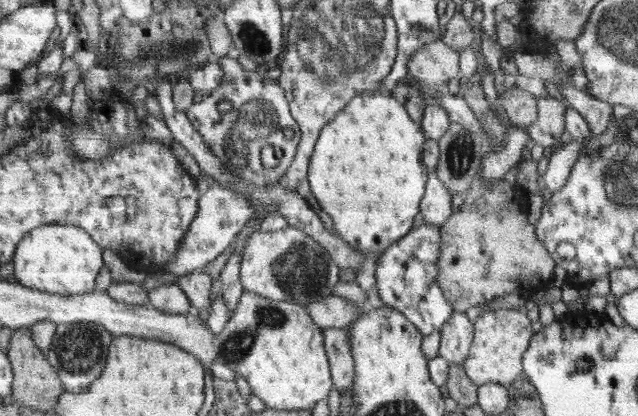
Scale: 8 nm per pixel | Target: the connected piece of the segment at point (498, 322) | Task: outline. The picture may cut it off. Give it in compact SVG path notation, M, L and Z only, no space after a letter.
M506 309L484 312L475 322L475 336L468 358L464 360L465 370L470 379L479 386L499 383L510 387L524 376L523 358L534 331L524 309Z

